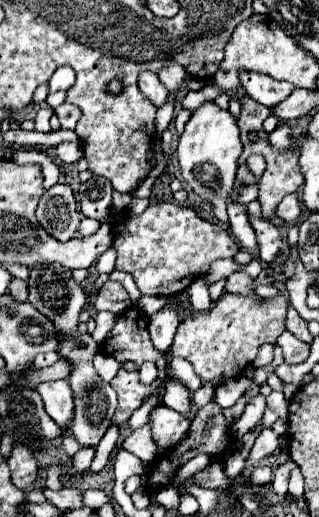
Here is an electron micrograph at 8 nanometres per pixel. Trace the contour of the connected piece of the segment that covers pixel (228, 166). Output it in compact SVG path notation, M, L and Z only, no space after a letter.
M203 103L199 109L193 111L185 131L179 137L177 159L181 167L181 175L191 187L195 195L205 199L215 217L221 223L227 223L227 203L231 201L231 189L235 185L237 173L237 159L243 153L243 145L239 139L237 121L229 111L221 111L215 103Z

